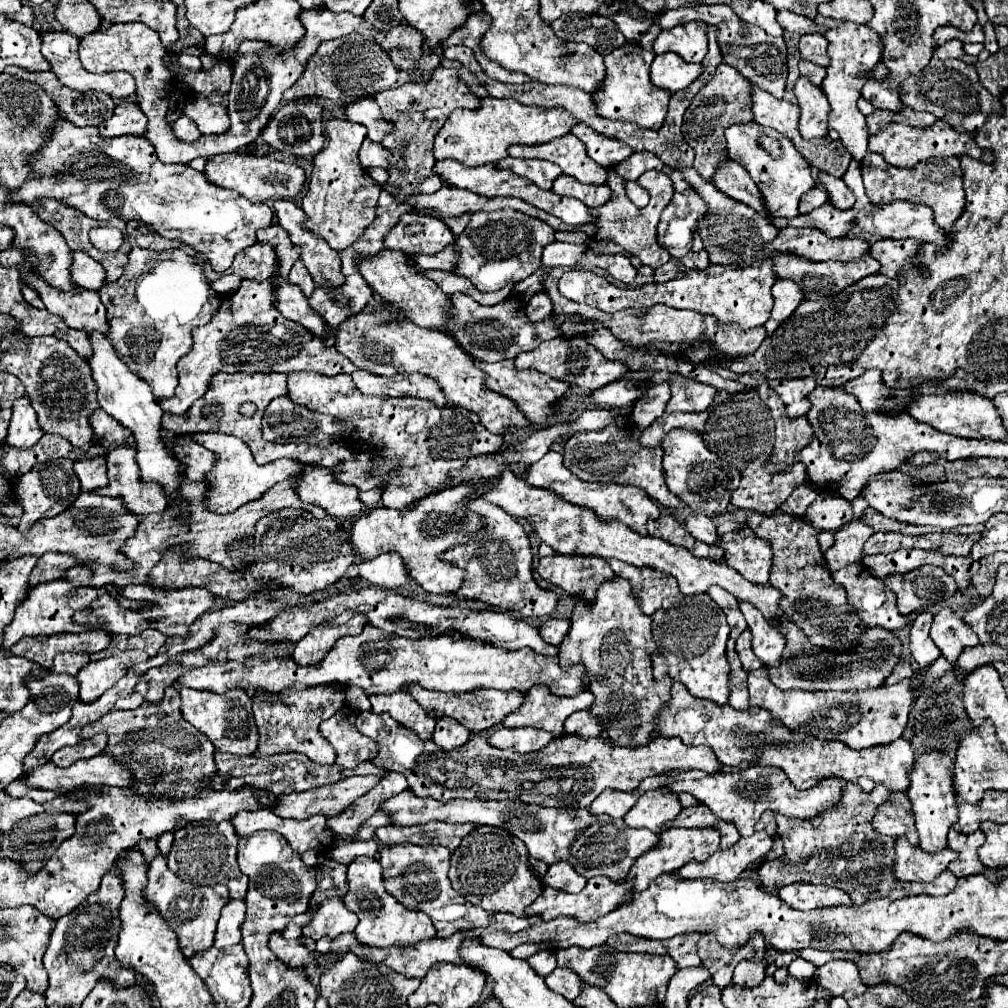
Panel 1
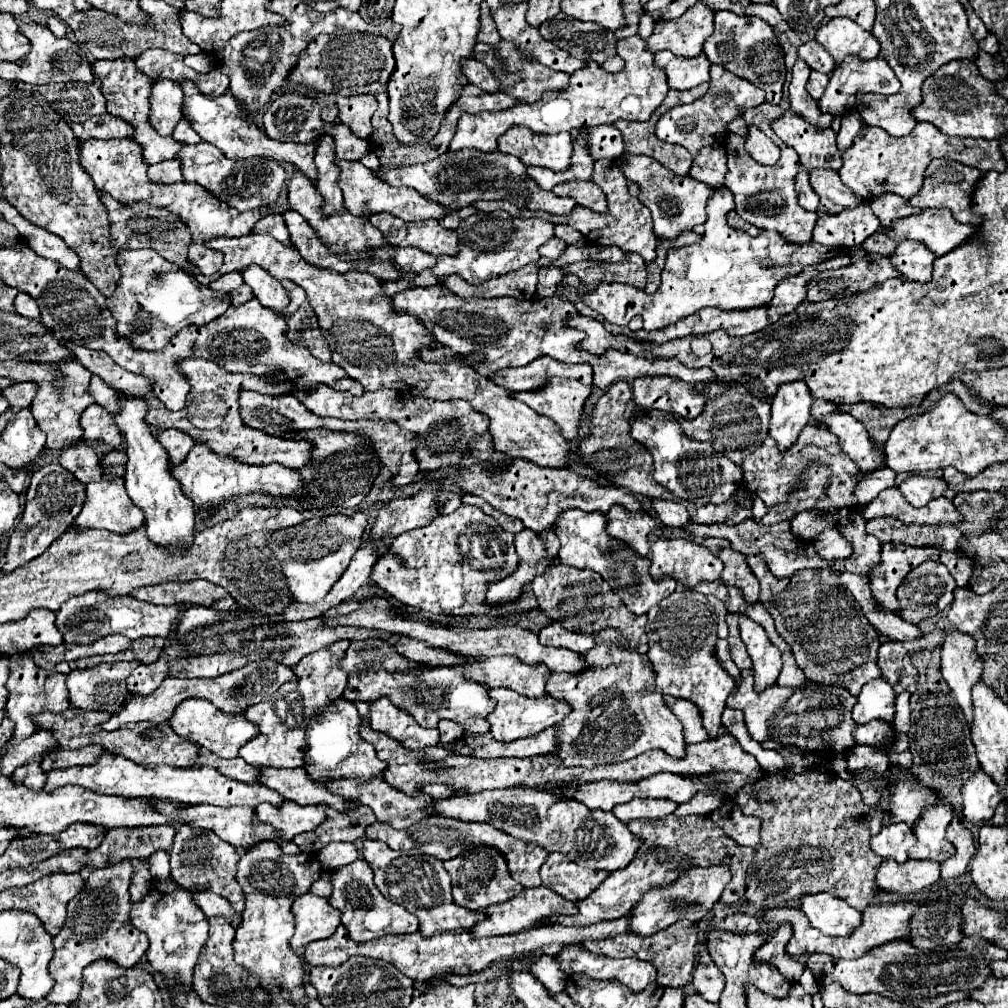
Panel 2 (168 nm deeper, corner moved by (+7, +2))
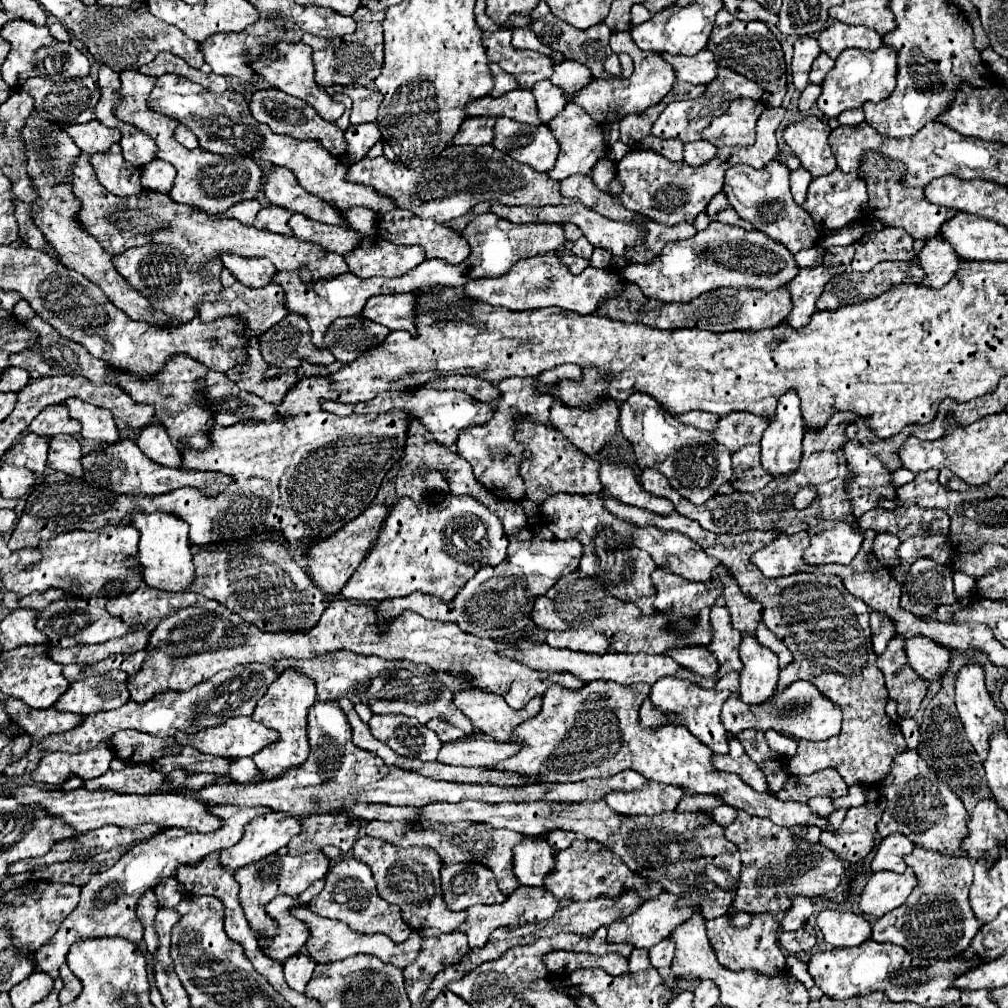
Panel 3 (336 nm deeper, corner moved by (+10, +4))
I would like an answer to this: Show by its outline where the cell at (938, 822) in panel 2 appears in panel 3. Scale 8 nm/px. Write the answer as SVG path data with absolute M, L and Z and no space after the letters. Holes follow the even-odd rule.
M916 847L908 857L906 865L914 871L918 885L906 899L906 903L884 917L872 927L872 939L878 943L894 943L904 947L912 957L918 959L952 959L962 953L972 937L982 927L976 921L968 905L968 889L972 885L972 863L966 857L944 857L936 851Z

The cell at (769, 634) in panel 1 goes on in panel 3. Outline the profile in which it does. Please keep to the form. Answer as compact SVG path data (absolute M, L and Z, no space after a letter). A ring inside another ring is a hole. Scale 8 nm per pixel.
M744 635L740 643L740 659L744 669L740 671L740 701L748 705L760 705L776 693L778 681L778 657L762 647L756 637Z

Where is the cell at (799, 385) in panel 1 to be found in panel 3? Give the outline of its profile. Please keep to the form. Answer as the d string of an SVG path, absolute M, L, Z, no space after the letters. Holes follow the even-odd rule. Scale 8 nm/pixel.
M788 391L778 401L776 415L770 421L770 427L764 431L764 437L760 441L762 447L762 467L774 477L786 477L792 475L798 469L800 457L802 457L802 437L804 437L804 421L800 415L800 399L796 391Z

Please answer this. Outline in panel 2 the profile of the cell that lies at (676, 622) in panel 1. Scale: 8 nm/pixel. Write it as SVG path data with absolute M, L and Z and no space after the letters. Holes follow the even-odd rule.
M673 591L657 607L649 609L647 637L647 657L657 673L655 691L693 701L701 711L703 727L709 737L717 737L725 699L733 691L735 681L727 671L723 671L723 667L719 667L719 659L715 659L715 643L719 641L717 613L709 605L707 597L695 591Z

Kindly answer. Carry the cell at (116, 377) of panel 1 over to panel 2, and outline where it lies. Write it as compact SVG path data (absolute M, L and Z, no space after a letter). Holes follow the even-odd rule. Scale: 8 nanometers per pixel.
M119 395L119 411L111 413L115 425L125 437L127 465L125 465L125 487L131 501L145 511L147 537L157 545L167 545L169 549L187 547L193 541L195 531L195 507L181 491L181 483L171 475L171 463L167 451L157 443L147 421L147 403L143 399L131 399L131 395Z

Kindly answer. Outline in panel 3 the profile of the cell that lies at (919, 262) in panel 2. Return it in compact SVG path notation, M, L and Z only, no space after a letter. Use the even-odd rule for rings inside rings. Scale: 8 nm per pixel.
M930 239L918 253L916 261L926 271L926 285L932 289L942 289L952 279L952 275L956 275L956 269L960 269L964 259L956 257L956 251L952 245L948 245L948 241Z

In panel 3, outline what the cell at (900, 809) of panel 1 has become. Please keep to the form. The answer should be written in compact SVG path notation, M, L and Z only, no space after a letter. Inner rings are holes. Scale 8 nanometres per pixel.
M894 833L886 839L880 841L876 857L872 861L872 871L894 871L894 873L904 873L906 871L906 863L904 857L908 853L912 853L914 845L912 841L908 841L908 837L902 837L900 833Z

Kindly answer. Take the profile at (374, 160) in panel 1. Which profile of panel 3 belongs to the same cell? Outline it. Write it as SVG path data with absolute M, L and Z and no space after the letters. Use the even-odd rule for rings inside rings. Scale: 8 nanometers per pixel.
M260 89L252 93L250 99L250 113L258 123L268 125L274 133L280 135L290 135L294 139L314 139L324 143L324 149L328 149L330 154L340 157L346 153L346 141L344 141L344 133L334 125L324 121L320 115L316 115L316 111L302 99L296 99L292 95L284 95L278 89Z

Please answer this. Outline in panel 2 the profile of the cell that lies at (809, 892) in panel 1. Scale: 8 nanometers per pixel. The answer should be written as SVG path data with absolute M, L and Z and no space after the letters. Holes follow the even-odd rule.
M801 895L799 907L813 927L825 935L849 935L861 921L861 913L835 895Z

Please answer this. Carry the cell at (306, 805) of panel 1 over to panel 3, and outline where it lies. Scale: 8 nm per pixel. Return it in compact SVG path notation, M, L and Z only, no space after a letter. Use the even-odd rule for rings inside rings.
M266 813L254 817L244 827L244 837L230 849L220 851L220 865L230 873L236 873L240 867L256 863L280 847L286 847L294 835L300 833L300 819L284 813Z

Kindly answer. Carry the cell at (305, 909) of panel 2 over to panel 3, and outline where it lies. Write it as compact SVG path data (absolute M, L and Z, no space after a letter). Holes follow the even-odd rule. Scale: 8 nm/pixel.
M278 895L266 905L268 917L272 917L278 927L270 941L260 937L258 943L270 959L286 961L288 957L298 955L304 943L308 941L308 927L296 917L292 917L292 913L288 911L292 905L300 905L300 903L288 895Z

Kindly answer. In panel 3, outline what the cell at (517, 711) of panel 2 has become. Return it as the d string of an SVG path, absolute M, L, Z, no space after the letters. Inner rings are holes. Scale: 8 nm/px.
M466 689L454 695L456 707L472 721L472 725L492 737L498 743L506 743L510 733L524 721L536 717L542 707L542 699L534 697L524 709L514 711L504 697L482 689Z

